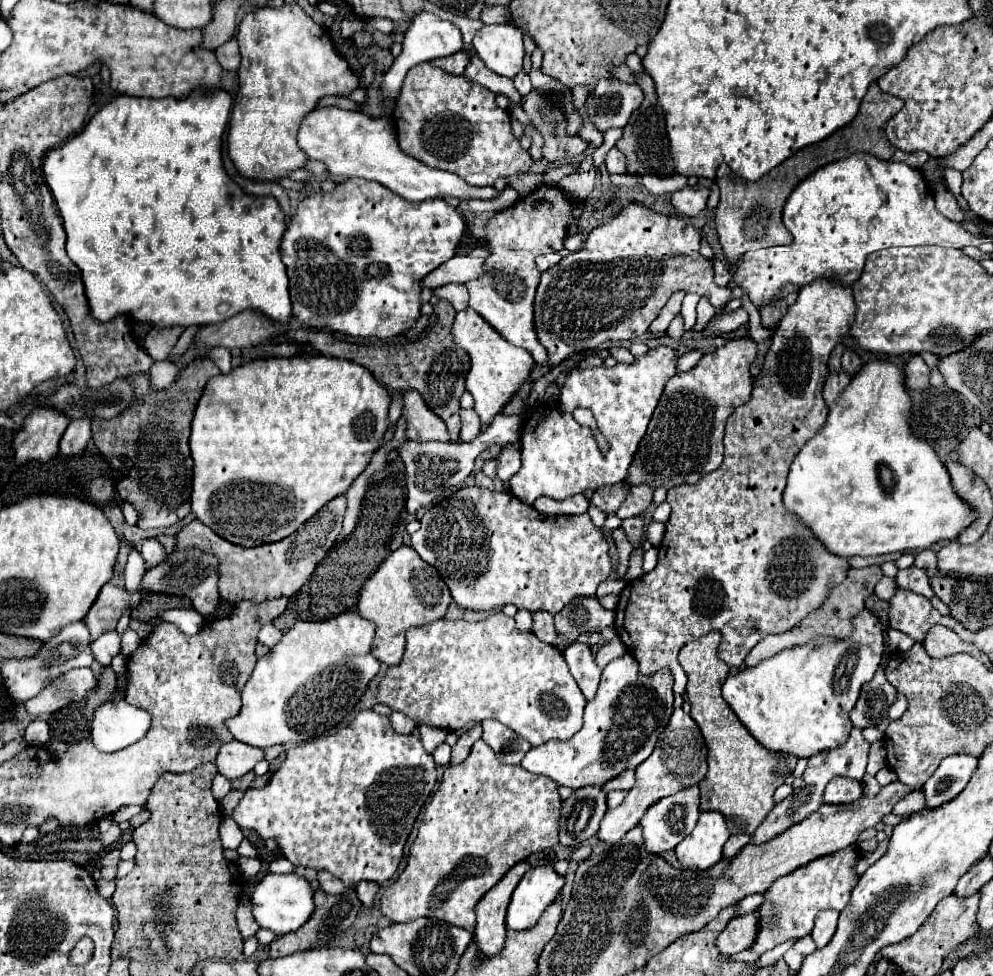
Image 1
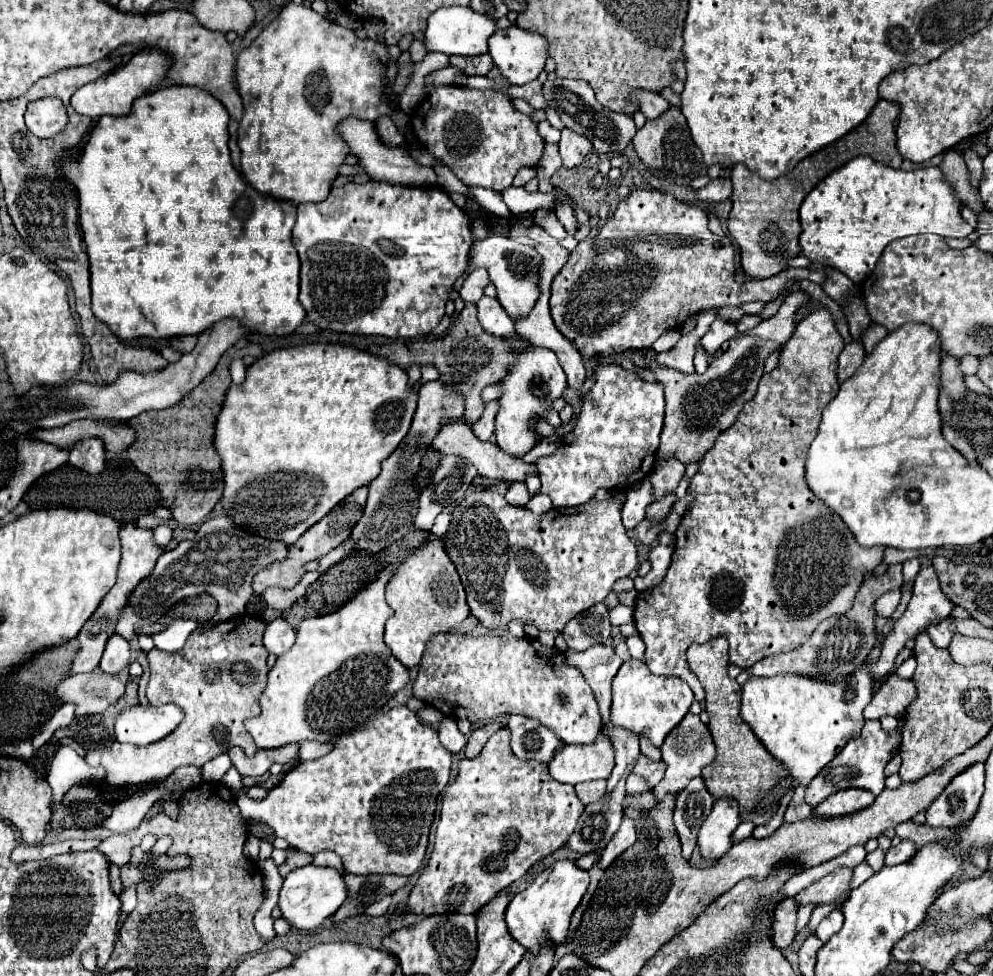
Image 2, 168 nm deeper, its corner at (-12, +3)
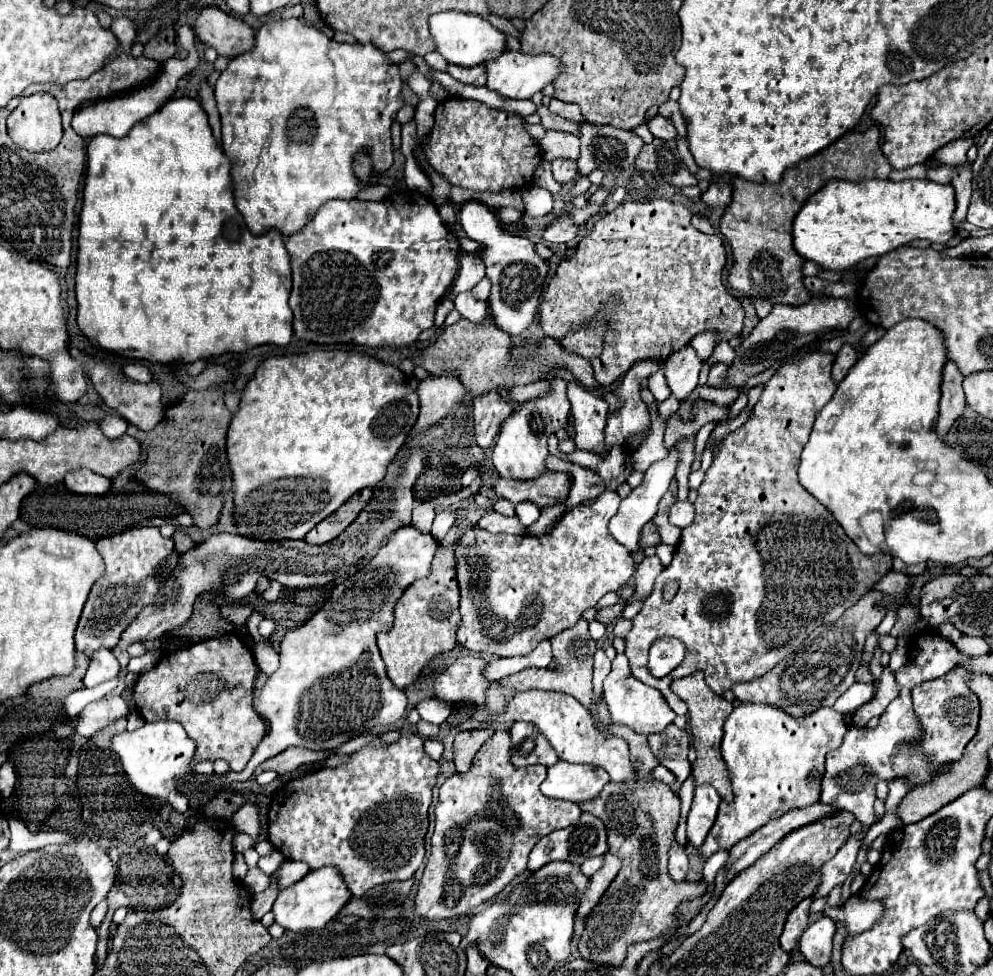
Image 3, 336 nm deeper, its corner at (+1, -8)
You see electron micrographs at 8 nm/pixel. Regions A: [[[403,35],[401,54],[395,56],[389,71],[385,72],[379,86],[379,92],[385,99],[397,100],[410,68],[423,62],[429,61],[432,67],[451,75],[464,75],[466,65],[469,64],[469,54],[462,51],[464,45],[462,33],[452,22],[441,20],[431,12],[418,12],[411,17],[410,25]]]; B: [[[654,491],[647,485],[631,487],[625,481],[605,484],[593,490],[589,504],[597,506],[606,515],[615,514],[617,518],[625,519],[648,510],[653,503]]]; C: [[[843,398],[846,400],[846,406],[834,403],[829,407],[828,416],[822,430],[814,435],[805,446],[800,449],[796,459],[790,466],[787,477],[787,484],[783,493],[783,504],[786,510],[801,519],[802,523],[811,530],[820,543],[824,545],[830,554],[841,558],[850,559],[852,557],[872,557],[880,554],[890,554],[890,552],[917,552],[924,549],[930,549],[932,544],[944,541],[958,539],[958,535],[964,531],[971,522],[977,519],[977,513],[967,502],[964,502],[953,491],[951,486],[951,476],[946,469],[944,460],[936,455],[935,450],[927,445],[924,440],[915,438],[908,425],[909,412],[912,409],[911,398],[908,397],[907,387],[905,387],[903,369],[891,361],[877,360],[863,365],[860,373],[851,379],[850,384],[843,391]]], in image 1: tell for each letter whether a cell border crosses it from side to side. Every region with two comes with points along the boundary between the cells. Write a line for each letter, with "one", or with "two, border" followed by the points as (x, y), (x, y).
A: two, border (461, 51), (436, 57), (429, 61)
B: two, border (630, 486), (627, 495), (615, 513)
C: one

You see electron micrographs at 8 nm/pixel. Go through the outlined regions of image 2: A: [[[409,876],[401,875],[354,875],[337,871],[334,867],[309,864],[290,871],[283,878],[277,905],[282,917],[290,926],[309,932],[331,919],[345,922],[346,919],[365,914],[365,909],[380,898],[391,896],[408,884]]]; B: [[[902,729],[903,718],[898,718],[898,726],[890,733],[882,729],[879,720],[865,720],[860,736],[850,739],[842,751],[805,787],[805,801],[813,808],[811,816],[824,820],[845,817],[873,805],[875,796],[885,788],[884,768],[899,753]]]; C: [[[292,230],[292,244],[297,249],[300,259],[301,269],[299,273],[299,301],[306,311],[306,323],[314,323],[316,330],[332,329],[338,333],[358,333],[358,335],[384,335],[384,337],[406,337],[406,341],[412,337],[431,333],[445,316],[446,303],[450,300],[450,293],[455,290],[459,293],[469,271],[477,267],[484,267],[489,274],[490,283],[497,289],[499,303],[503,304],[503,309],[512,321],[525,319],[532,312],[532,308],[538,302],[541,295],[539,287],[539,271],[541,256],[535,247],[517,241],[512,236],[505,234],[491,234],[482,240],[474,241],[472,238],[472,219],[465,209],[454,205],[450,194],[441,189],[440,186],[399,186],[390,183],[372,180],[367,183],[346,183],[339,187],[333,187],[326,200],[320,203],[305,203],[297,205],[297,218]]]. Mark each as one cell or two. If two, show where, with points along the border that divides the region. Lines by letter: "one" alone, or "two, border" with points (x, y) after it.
A: two, border (344, 873), (343, 878), (348, 888), (348, 894), (333, 913), (331, 919)
B: two, border (875, 795), (863, 788), (843, 788), (829, 794), (813, 808)
C: two, border (475, 242), (469, 248), (468, 264), (452, 285), (453, 289)

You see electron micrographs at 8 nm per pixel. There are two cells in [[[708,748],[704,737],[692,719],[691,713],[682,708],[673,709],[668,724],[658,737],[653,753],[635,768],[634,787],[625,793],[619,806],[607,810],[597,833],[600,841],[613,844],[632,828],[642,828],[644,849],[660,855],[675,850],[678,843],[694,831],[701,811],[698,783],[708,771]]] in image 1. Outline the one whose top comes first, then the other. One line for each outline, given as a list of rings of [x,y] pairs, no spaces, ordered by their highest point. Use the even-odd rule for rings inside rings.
[[[682,708],[673,709],[665,730],[661,732],[661,737],[658,737],[653,753],[635,768],[634,787],[625,793],[619,806],[607,810],[602,818],[597,833],[600,841],[605,841],[606,844],[619,842],[628,831],[638,825],[649,806],[661,798],[667,798],[679,790],[702,782],[708,771],[707,757],[708,748],[691,713],[686,714]]]
[[[694,785],[679,790],[676,794],[667,796],[667,798],[661,798],[661,800],[645,809],[644,815],[638,822],[638,827],[642,828],[644,849],[650,854],[657,855],[669,850],[675,850],[678,843],[693,833],[701,813],[699,805],[700,791],[698,785]]]

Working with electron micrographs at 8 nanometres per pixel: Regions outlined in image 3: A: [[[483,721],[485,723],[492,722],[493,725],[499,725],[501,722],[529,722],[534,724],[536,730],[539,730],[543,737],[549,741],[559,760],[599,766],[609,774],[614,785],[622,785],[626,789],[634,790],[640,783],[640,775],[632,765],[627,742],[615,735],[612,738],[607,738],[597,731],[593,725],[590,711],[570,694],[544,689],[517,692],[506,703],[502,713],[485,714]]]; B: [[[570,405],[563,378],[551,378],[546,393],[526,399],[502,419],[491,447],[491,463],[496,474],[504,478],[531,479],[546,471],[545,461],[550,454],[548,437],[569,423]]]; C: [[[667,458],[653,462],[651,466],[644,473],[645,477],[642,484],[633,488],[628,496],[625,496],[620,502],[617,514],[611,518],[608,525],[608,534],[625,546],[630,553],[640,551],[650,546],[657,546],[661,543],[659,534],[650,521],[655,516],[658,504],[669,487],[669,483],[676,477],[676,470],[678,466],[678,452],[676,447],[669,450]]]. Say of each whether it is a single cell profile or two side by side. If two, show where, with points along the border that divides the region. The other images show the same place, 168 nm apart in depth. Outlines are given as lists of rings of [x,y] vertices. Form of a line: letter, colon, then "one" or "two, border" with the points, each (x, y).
A: one
B: one
C: two, border (649, 521), (641, 528), (638, 542), (641, 549)

